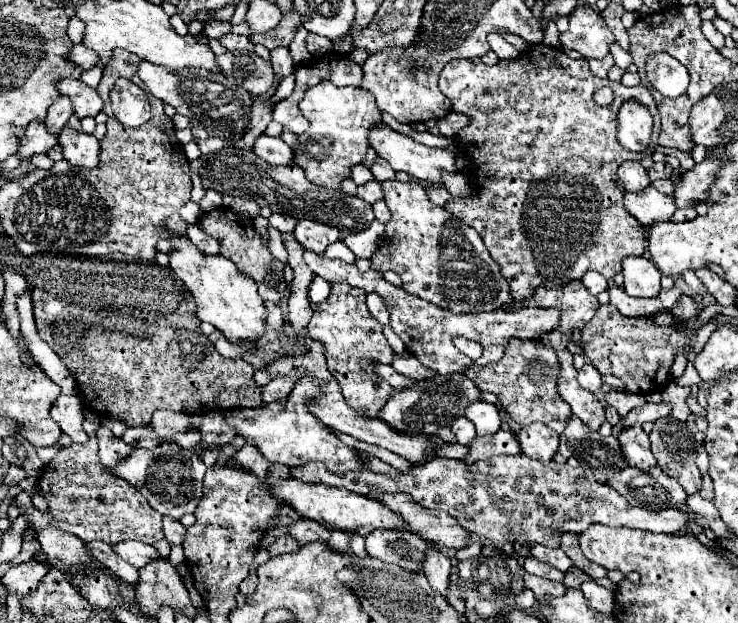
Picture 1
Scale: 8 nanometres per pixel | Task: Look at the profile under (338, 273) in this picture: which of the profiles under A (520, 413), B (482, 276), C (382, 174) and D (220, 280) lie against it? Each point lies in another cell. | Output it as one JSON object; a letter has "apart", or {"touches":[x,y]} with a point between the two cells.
{"A":{"touches":[501,357]},"B":{"touches":[445,308]},"C":"apart","D":"apart"}

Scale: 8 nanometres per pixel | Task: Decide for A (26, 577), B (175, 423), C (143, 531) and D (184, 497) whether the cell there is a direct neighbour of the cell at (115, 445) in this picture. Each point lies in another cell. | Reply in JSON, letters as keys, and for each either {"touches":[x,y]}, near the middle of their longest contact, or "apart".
{"A":"apart","B":"apart","C":{"touches":[98,446]},"D":{"touches":[119,461]}}

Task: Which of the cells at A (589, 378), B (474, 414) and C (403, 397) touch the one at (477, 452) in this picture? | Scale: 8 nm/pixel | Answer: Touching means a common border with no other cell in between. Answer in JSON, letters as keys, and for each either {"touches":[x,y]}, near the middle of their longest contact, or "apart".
{"A":"apart","B":{"touches":[489,433]},"C":"apart"}

